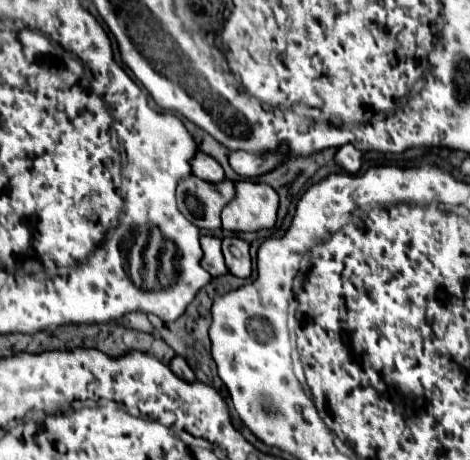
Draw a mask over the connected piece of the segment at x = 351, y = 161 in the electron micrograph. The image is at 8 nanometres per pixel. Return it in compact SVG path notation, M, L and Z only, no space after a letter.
M345 144L345 146L339 148L335 160L337 160L337 164L343 170L347 170L347 172L353 174L353 172L357 172L361 168L361 156L363 156L363 152L357 150L353 144Z

